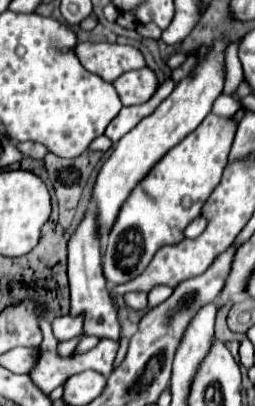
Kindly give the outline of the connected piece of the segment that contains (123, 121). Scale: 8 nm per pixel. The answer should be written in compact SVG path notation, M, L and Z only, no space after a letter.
M167 79L167 81L161 83L161 87L157 89L157 93L155 93L147 103L137 105L137 107L123 107L123 109L119 111L119 115L109 123L105 135L107 135L113 143L117 143L117 141L119 141L125 133L129 133L143 117L151 115L151 113L157 109L157 105L173 91L173 87L175 87L175 83L173 83L171 79Z

